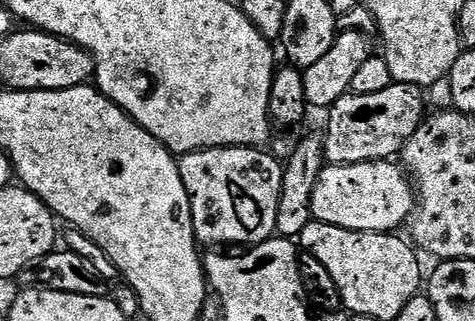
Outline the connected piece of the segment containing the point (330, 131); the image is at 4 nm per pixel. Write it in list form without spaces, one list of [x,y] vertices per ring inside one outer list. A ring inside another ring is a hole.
[[[392,82],[383,92],[371,96],[345,94],[335,105],[328,107],[329,123],[323,133],[324,161],[330,166],[383,162],[393,160],[405,148],[405,142],[426,117],[422,87]]]

